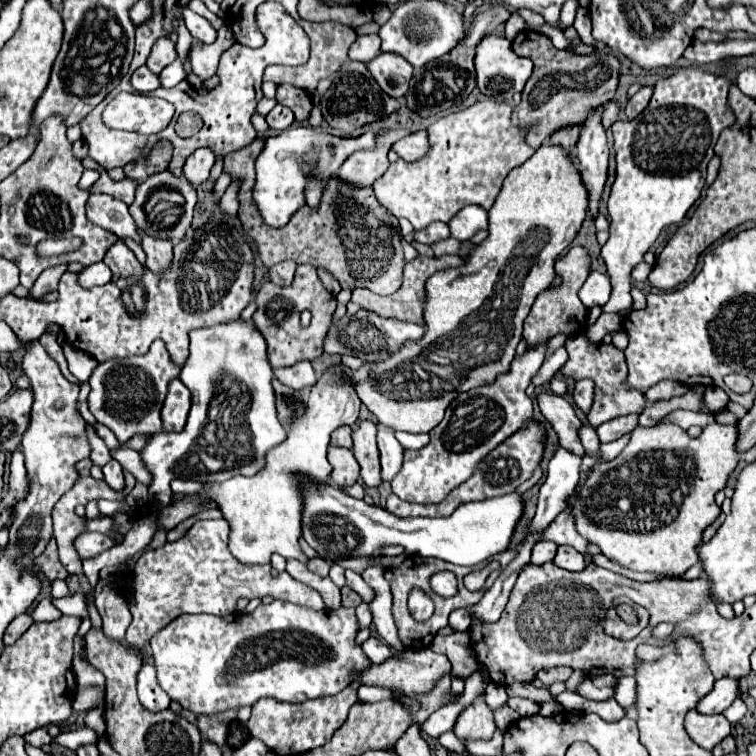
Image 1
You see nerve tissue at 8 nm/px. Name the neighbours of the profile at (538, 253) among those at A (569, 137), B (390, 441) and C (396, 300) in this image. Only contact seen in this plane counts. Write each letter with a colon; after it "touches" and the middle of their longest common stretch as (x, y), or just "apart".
A: touches (561, 148)
B: touches (386, 426)
C: touches (425, 283)

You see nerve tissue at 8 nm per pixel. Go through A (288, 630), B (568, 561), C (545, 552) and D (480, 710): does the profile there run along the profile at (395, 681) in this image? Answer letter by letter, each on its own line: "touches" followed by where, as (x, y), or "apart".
A: touches (363, 671)
B: apart
C: apart
D: apart

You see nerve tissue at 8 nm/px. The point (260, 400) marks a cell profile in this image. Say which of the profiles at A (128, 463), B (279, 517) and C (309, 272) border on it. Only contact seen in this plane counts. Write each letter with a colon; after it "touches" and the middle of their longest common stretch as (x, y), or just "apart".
A: touches (144, 467)
B: touches (252, 474)
C: touches (265, 342)

